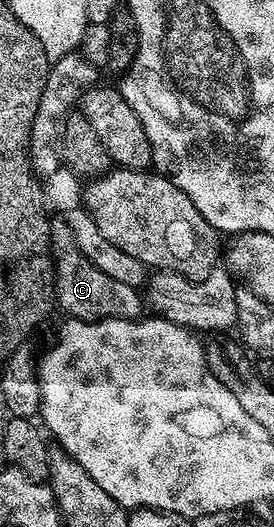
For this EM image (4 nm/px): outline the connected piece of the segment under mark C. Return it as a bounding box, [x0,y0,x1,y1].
[50,217,144,321]

